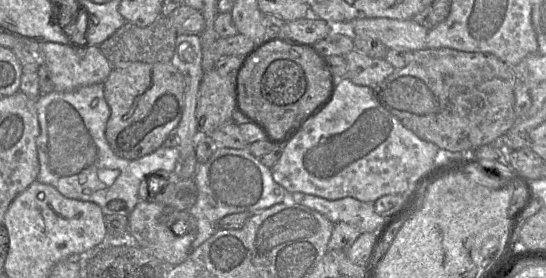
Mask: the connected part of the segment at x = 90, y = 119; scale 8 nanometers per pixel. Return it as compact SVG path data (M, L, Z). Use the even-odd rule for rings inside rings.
M93 84L70 92L52 91L40 95L36 101L40 133L36 140L39 173L37 181L55 187L63 196L94 202L101 207L104 214L109 213L107 204L112 200L122 200L128 212L132 212L139 201L138 191L141 182L158 172L175 170L180 151L178 147L166 148L161 146L154 152L135 160L118 157L110 148L105 129L110 117L110 108L104 97L103 84Z

